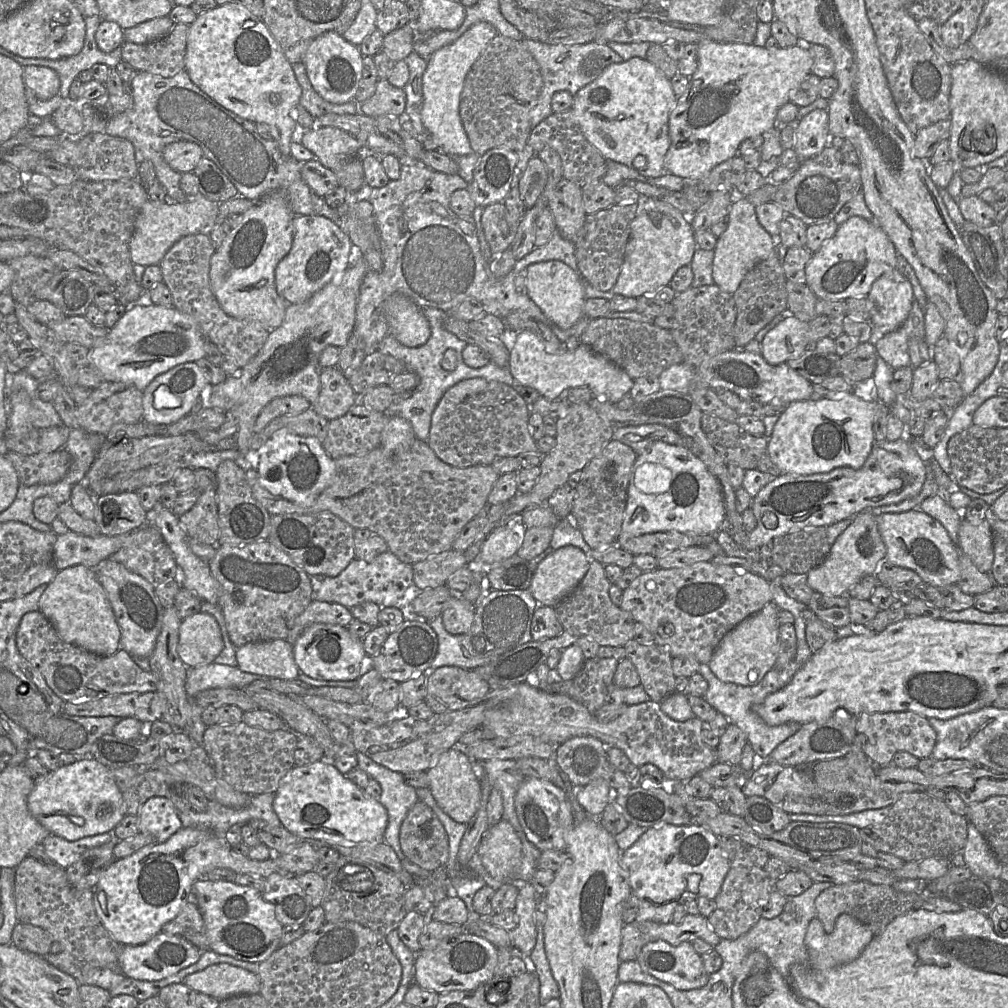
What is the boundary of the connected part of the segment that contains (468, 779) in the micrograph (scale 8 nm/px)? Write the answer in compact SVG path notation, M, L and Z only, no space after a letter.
M453 747L442 753L436 764L426 771L429 789L438 806L458 823L467 824L476 813L481 799L481 781L475 774L475 764L463 749Z

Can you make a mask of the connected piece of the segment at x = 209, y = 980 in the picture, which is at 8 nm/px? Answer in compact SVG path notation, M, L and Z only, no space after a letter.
M219 963L188 975L183 984L198 993L224 1000L238 995L260 993L260 979L241 967Z

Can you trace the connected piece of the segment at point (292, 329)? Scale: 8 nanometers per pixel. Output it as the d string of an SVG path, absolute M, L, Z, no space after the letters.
M361 257L307 301L288 304L282 324L270 331L259 353L238 374L213 387L208 408L223 414L237 412L239 423L234 439L235 449L241 456L249 452L255 421L271 400L300 395L311 405L315 404L320 392L320 354L327 346L344 347L347 344L355 325L360 286L368 270L365 258Z

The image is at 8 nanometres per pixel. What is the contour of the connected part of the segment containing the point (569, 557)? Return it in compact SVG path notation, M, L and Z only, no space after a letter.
M561 547L539 563L529 590L538 605L556 607L579 585L589 565L590 559L580 548Z

